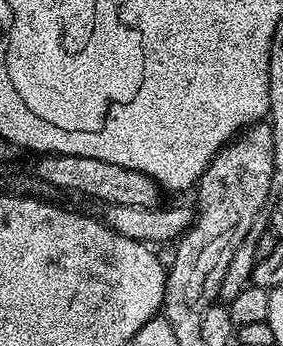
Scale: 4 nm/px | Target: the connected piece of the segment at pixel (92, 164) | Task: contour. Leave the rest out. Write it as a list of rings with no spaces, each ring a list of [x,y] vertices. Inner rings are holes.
[[[53,153],[39,158],[35,176],[52,185],[53,190],[69,189],[72,193],[82,193],[86,197],[97,197],[109,205],[133,205],[140,209],[151,209],[162,196],[161,190],[151,177],[112,163],[102,163],[102,159],[86,159],[78,155]]]

